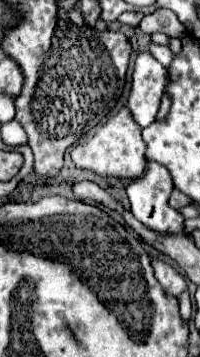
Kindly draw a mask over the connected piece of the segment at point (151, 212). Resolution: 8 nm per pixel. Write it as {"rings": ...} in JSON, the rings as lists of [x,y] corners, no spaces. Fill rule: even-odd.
{"rings":[[[149,163],[147,173],[127,187],[131,213],[157,233],[183,233],[183,215],[167,203],[171,191],[173,181],[165,167]]]}

